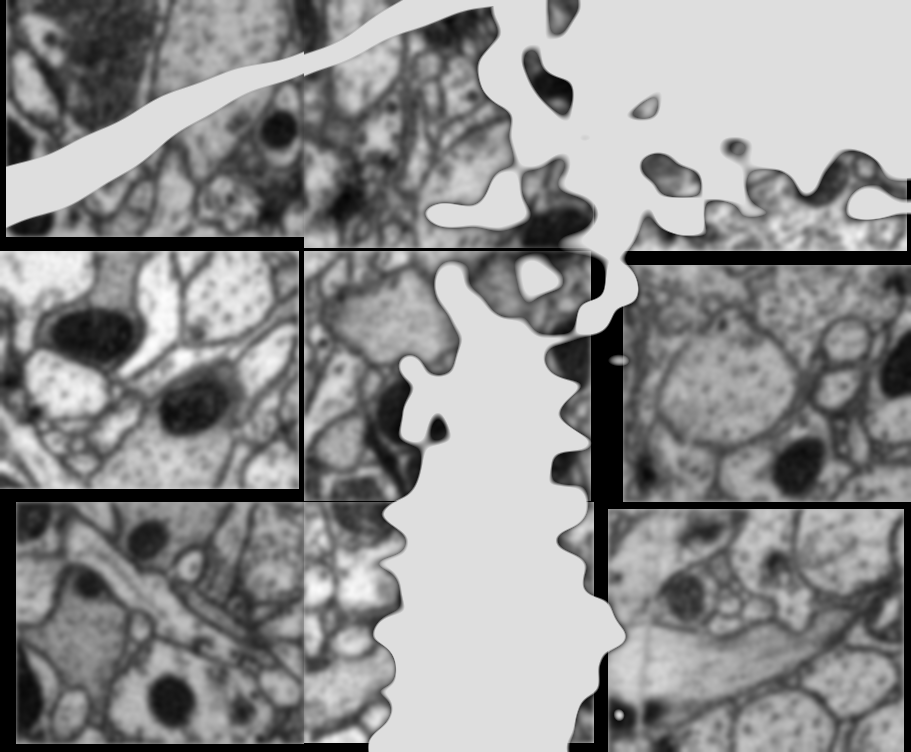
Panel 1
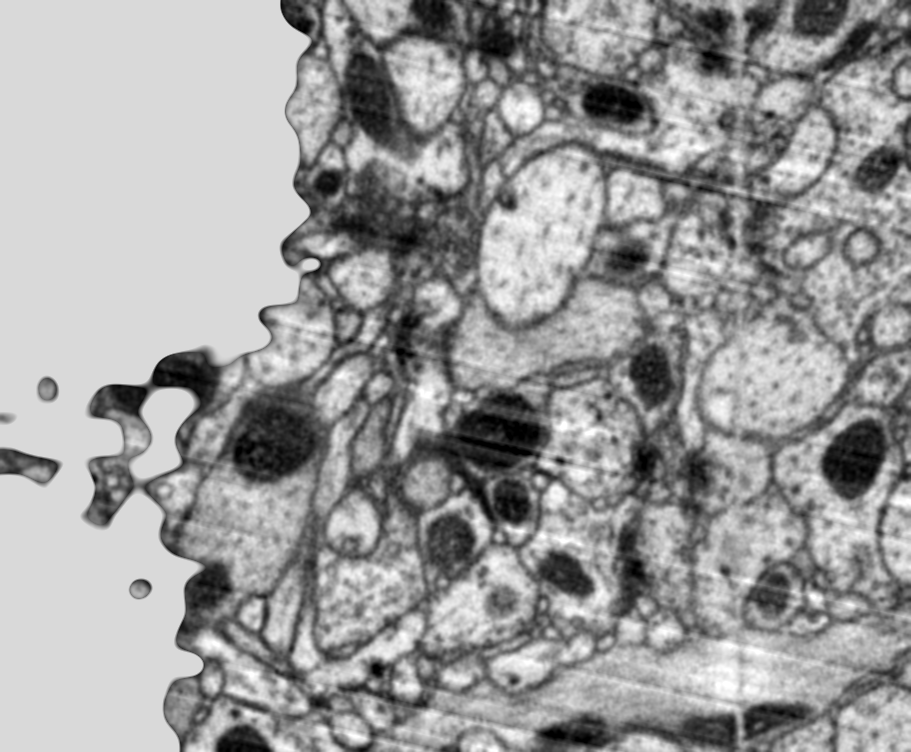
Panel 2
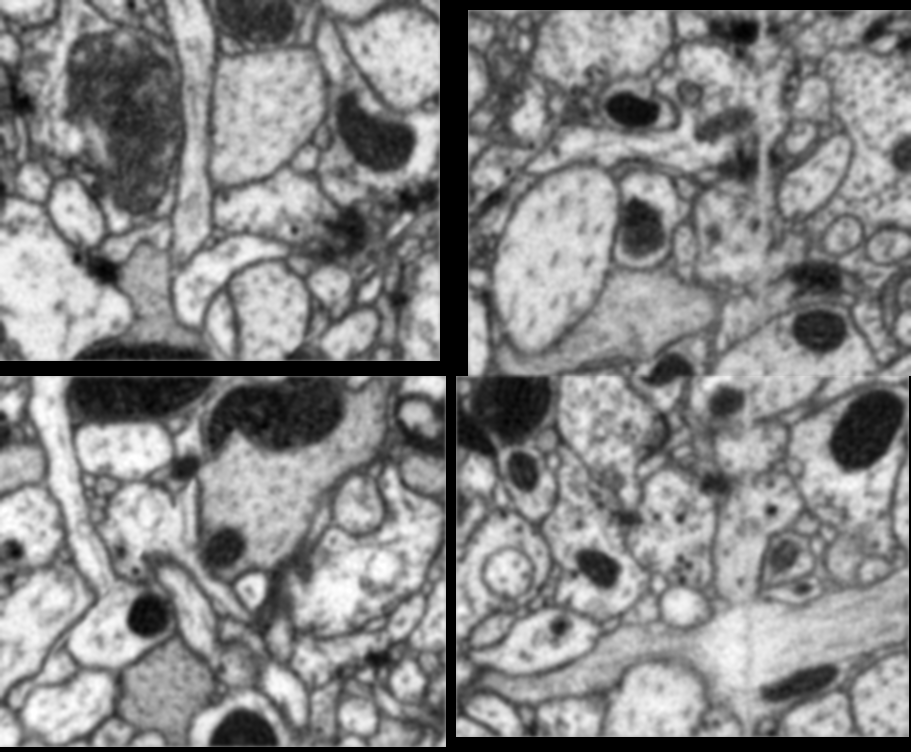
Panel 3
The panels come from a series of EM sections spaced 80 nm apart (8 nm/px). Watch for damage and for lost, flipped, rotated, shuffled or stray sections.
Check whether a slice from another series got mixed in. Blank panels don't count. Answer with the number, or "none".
none

